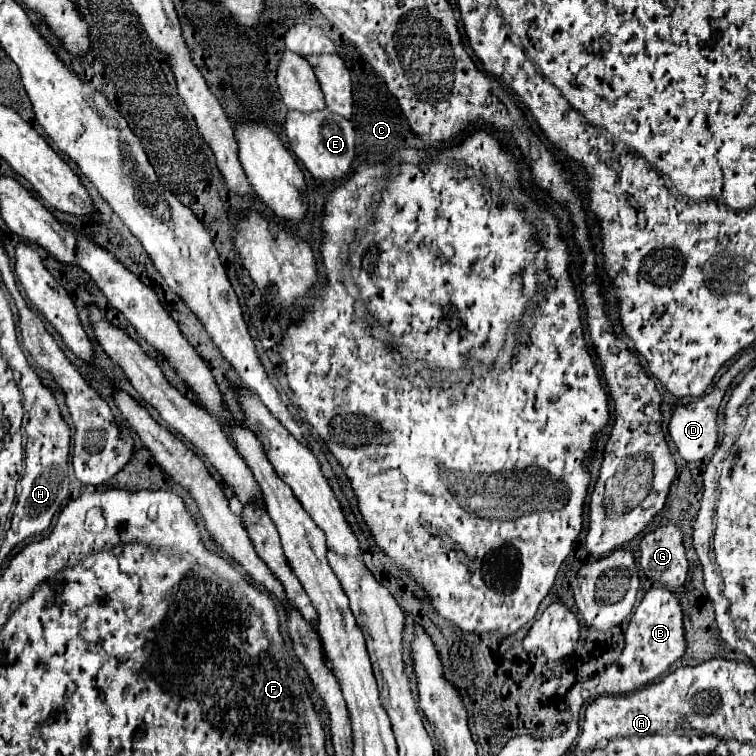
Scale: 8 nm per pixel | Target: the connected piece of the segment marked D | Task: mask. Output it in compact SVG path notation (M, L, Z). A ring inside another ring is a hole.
M742 357L718 379L718 383L714 385L714 389L712 389L708 395L698 397L698 399L692 399L690 403L680 405L680 407L674 409L672 419L670 419L670 425L668 425L668 433L670 433L670 437L672 437L672 443L676 445L676 451L680 453L680 457L682 457L684 461L702 461L702 459L716 447L716 413L718 413L720 401L722 401L722 397L724 397L724 391L726 391L726 387L732 383L732 379L734 379L748 363L752 363L754 359L748 359L748 361L744 359L742 367L740 367L740 361L742 361Z

